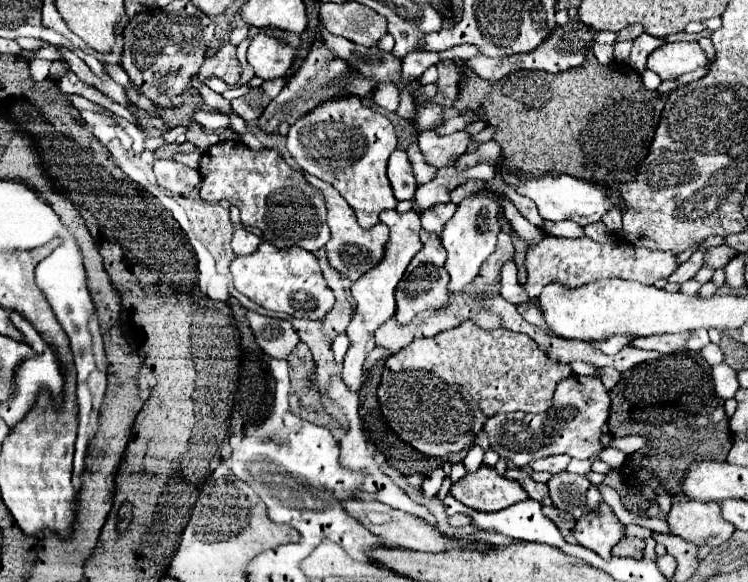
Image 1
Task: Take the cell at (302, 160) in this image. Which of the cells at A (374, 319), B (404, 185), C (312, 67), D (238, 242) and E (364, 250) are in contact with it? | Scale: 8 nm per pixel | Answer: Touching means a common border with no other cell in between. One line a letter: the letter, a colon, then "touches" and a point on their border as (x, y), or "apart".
A: touches (382, 211)
B: touches (388, 178)
C: touches (323, 103)
D: apart
E: touches (340, 195)

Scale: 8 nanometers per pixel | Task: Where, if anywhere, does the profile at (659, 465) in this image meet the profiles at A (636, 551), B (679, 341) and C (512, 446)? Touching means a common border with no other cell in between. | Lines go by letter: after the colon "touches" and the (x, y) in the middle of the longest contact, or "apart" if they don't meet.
A: apart
B: touches (672, 352)
C: touches (609, 406)

